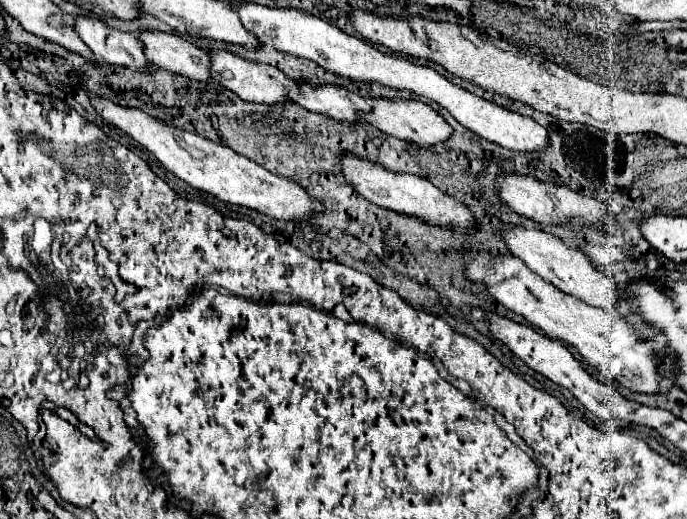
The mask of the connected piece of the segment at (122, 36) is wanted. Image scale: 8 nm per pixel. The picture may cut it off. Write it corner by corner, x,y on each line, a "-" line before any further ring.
76,17
80,39
94,51
96,57
110,65
122,65
138,71
152,71
150,59
144,55
142,41
132,33
116,31
94,17

